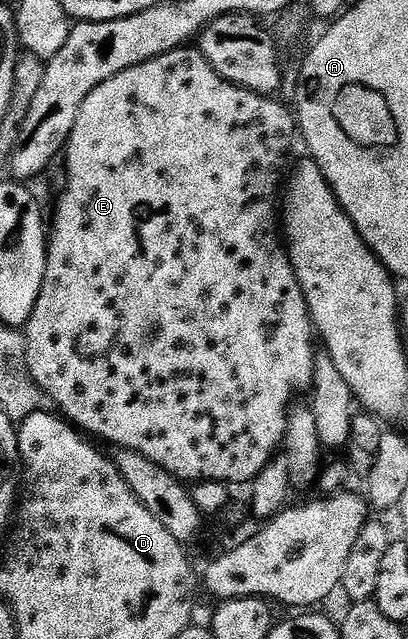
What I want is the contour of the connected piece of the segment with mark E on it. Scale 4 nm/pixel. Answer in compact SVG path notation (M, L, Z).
M183 46L183 47L181 47L181 48L177 48L177 49L176 49L176 50L172 50L172 51L171 51L171 52L169 52L169 53L168 53L168 54L164 54L164 55L163 55L163 56L157 56L157 57L156 57L156 58L152 58L152 59L151 59L151 60L149 60L149 61L148 61L148 62L144 62L144 63L143 63L143 64L141 64L141 65L140 65L140 66L132 66L132 67L131 67L131 68L129 68L129 69L128 69L128 70L124 70L124 71L123 71L123 72L121 72L121 73L120 73L120 74L116 74L116 75L115 75L115 76L113 76L113 77L112 77L112 78L108 78L108 82L104 82L104 83L103 83L103 84L101 84L101 85L100 85L100 86L96 86L96 90L92 90L92 94L88 94L88 98L84 98L84 106L80 106L80 114L76 114L76 126L75 126L75 127L74 127L74 129L73 129L73 130L72 130L72 134L71 134L71 135L70 135L70 138L69 138L69 140L67 140L67 141L66 141L66 143L65 143L65 145L64 145L64 161L65 161L65 160L66 160L66 189L64 189L64 190L63 190L63 192L62 192L62 197L60 197L60 198L59 198L59 200L58 200L58 209L56 209L56 210L55 210L55 212L54 212L54 224L53 224L53 220L52 220L52 227L51 227L51 228L50 228L50 229L49 229L49 232L48 232L48 243L47 243L47 245L46 245L46 269L45 269L45 270L44 270L44 282L43 282L43 283L42 283L42 285L41 285L41 286L40 286L40 298L36 298L36 306L35 306L35 307L34 307L34 309L33 309L33 310L32 310L32 314L31 314L31 315L30 315L30 321L29 321L29 322L28 322L28 323L27 323L27 324L26 324L26 325L25 325L25 326L24 326L24 333L25 333L25 336L26 336L26 367L27 367L27 368L28 368L28 369L29 369L29 373L30 373L30 377L31 377L31 379L33 379L33 380L34 380L34 382L35 382L35 383L36 383L36 384L37 384L37 386L38 386L38 388L39 388L39 390L40 390L40 391L41 391L41 392L42 392L42 393L45 393L45 394L46 394L46 396L47 396L47 397L48 397L48 400L49 400L49 403L50 403L50 404L51 404L51 405L53 405L53 407L54 407L54 408L55 408L55 409L57 409L57 411L58 411L58 412L59 412L59 413L61 413L61 415L62 415L62 416L63 416L63 417L65 417L65 419L66 419L66 420L67 420L67 421L69 421L69 423L70 423L70 424L71 424L71 425L73 425L73 427L75 427L75 428L77 428L77 429L79 429L79 430L81 430L81 431L82 431L82 432L83 432L83 433L86 433L86 434L89 434L89 435L90 435L90 436L91 436L91 437L94 437L94 436L99 436L99 438L100 438L100 439L102 439L102 440L107 440L107 442L108 442L108 443L110 443L110 444L114 444L114 445L113 445L113 447L114 447L114 448L115 448L115 449L120 449L120 448L127 448L127 449L128 449L128 450L132 450L132 451L133 451L133 452L135 452L135 453L136 453L136 454L144 454L144 458L148 458L148 459L149 459L149 460L151 460L151 461L152 461L152 462L156 462L156 466L164 466L164 470L168 470L168 474L172 474L172 475L173 475L173 476L175 476L175 478L177 478L177 479L178 479L178 480L181 480L181 481L183 481L183 482L201 482L201 481L204 481L204 480L211 480L211 481L212 481L212 482L220 482L220 483L221 483L221 484L224 484L224 485L227 485L227 486L235 486L235 485L234 485L234 484L246 484L246 485L249 485L249 484L250 484L250 483L251 483L251 482L252 482L252 481L253 481L253 480L254 480L254 479L256 479L256 478L257 478L257 477L258 477L258 475L259 475L259 474L260 474L260 470L264 470L264 466L268 466L268 465L269 465L269 464L270 464L270 462L271 462L271 460L273 460L273 459L274 459L274 457L275 457L275 456L277 456L277 455L279 455L279 452L280 452L280 449L281 449L281 448L282 448L282 447L283 447L283 444L284 444L284 441L285 441L285 438L286 438L286 427L287 427L287 426L288 426L288 422L289 422L289 421L290 421L290 409L291 409L291 405L293 405L293 404L294 404L294 403L295 403L295 400L294 400L294 395L296 395L296 394L297 394L297 392L302 392L302 391L304 391L304 390L305 390L305 388L306 388L306 391L307 391L307 389L309 389L309 388L310 388L310 387L311 387L311 385L313 385L313 383L314 383L314 358L315 358L315 355L316 355L316 347L315 347L315 348L314 348L314 340L315 340L315 344L316 344L316 333L315 333L315 330L314 330L314 325L313 325L313 323L312 323L312 321L311 321L311 319L310 319L310 308L309 308L309 307L308 307L308 305L306 305L306 299L305 299L305 298L304 298L304 294L303 294L303 293L302 293L302 291L301 291L301 290L300 290L300 282L299 282L299 281L298 281L298 279L297 279L297 278L296 278L296 274L295 274L295 273L294 273L294 271L293 271L293 270L292 270L292 262L291 262L291 261L290 261L290 253L289 253L289 251L288 251L288 248L287 248L287 245L286 245L286 244L285 244L285 243L284 243L284 240L283 240L283 237L282 237L282 236L281 236L281 235L280 235L280 193L281 193L281 192L282 192L282 191L283 191L283 188L284 188L284 177L285 177L285 176L286 176L286 175L287 175L287 172L286 172L286 163L288 163L288 162L289 162L289 160L290 160L290 151L292 151L292 150L293 150L293 148L294 148L294 136L295 136L295 140L296 140L296 116L295 116L295 113L294 113L294 112L293 112L293 111L291 111L291 109L290 109L290 112L289 112L289 110L288 110L288 109L286 109L286 108L285 108L285 106L284 106L284 105L282 105L282 104L281 104L281 102L280 102L280 101L278 101L278 98L271 98L271 97L269 97L269 96L261 96L261 95L260 95L260 94L256 94L256 93L255 93L255 92L253 92L253 91L252 91L252 90L248 90L248 89L247 89L247 88L241 88L241 87L240 87L240 86L236 86L236 85L235 85L235 84L233 84L233 83L232 83L232 82L228 82L228 81L227 81L227 80L226 80L226 79L225 79L225 78L223 78L223 77L222 77L222 76L221 76L221 75L220 75L220 74L216 74L216 70L215 70L215 69L214 69L214 67L213 67L213 66L211 66L211 65L210 65L210 63L209 63L209 62L208 62L208 61L206 61L206 60L205 60L205 58L204 58L204 57L203 57L203 56L202 56L202 54L201 54L201 51L199 51L199 49L198 49L198 48L197 48L197 47L194 47L194 46Z

